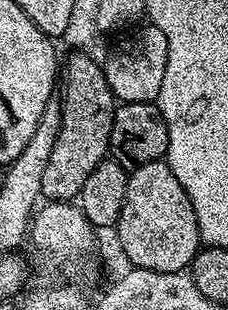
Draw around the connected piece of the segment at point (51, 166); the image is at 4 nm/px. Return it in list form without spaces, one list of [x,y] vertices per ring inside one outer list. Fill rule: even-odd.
[[[73,52],[69,63],[66,66],[64,63],[63,66],[63,124],[59,140],[55,140],[55,148],[51,152],[51,157],[47,159],[41,189],[42,195],[50,202],[68,202],[76,199],[83,184],[87,184],[87,176],[95,172],[97,165],[105,161],[109,152],[115,99],[107,84],[102,63],[96,62],[93,57],[94,55],[89,52]]]

